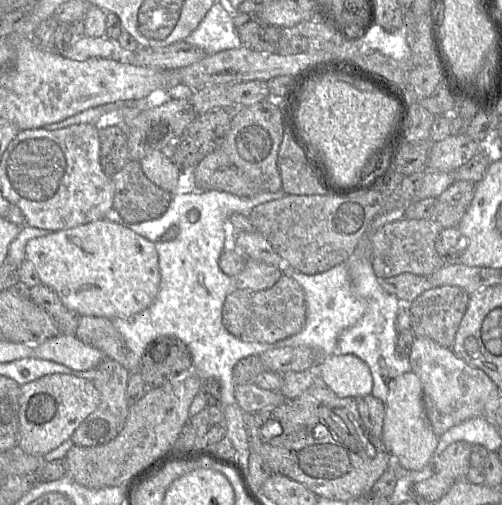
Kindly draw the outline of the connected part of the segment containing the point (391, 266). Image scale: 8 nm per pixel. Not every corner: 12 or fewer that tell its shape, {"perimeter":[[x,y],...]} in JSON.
{"perimeter":[[434,219],[385,224],[371,237],[376,277],[428,277],[444,263]]}

